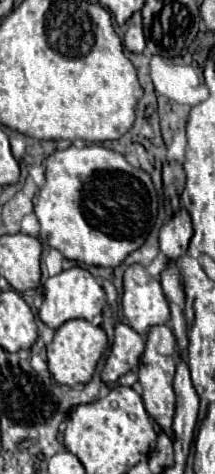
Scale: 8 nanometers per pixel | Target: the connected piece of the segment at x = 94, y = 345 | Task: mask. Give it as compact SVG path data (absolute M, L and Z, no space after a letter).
M73 319L63 323L55 331L53 343L47 347L47 363L53 379L61 385L75 387L79 383L89 383L93 377L93 371L97 367L97 361L107 349L107 335L103 327L95 327L85 319Z

